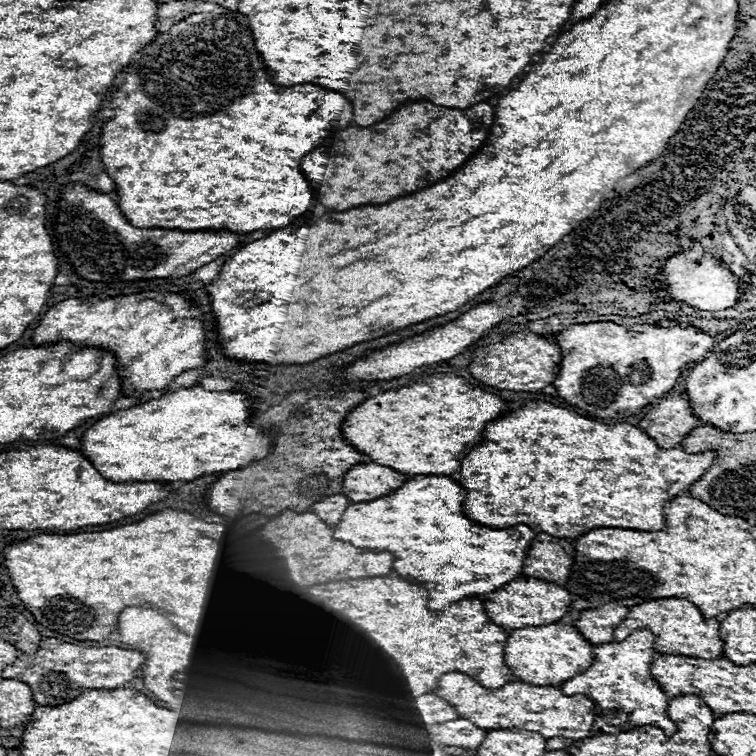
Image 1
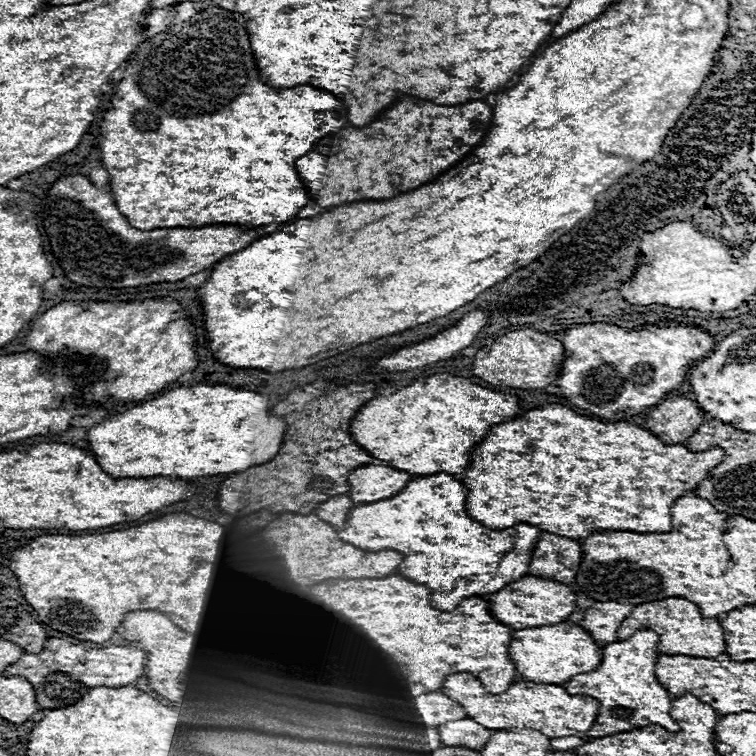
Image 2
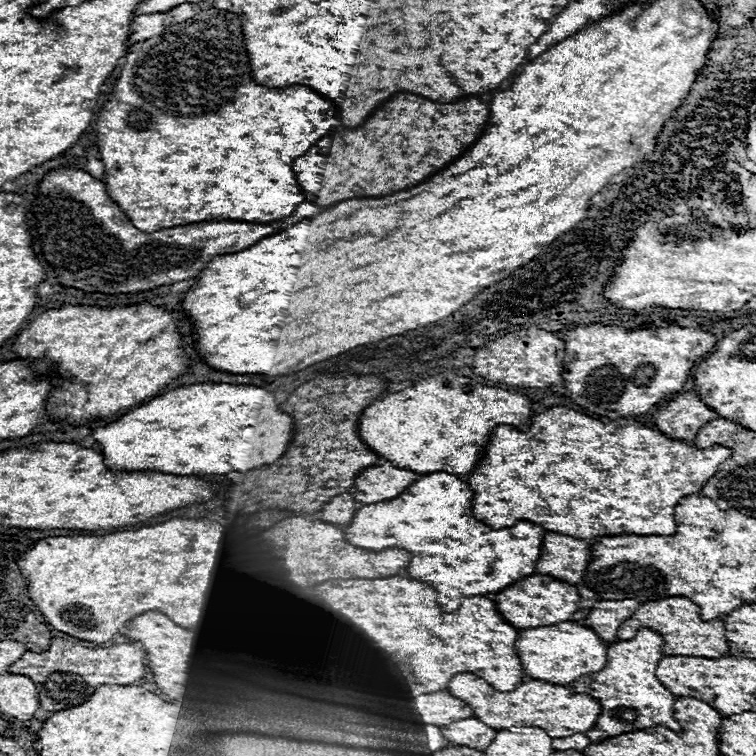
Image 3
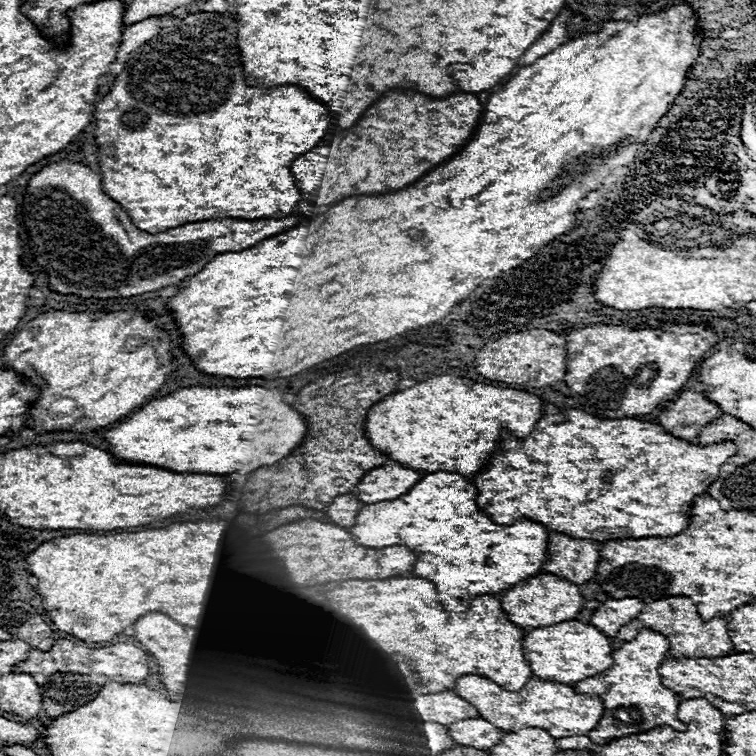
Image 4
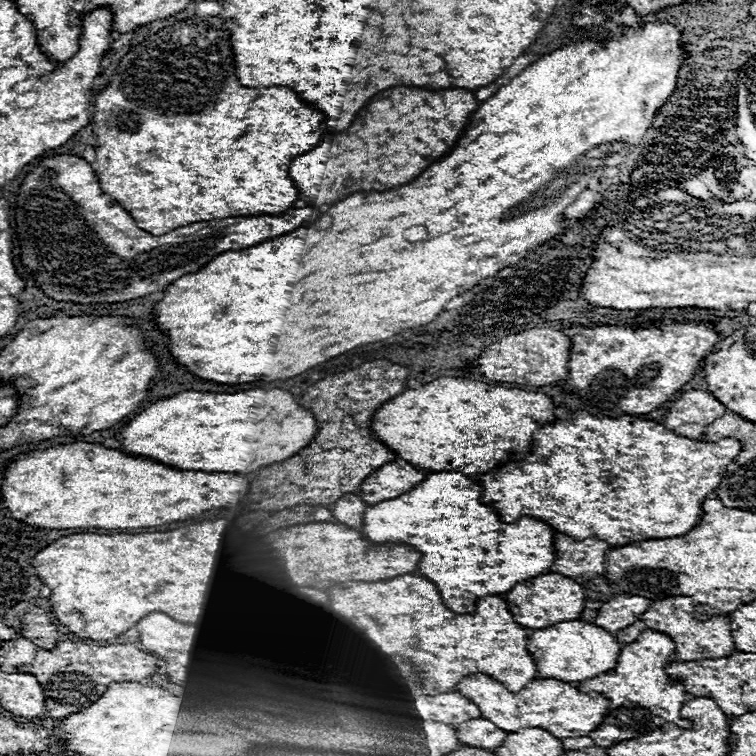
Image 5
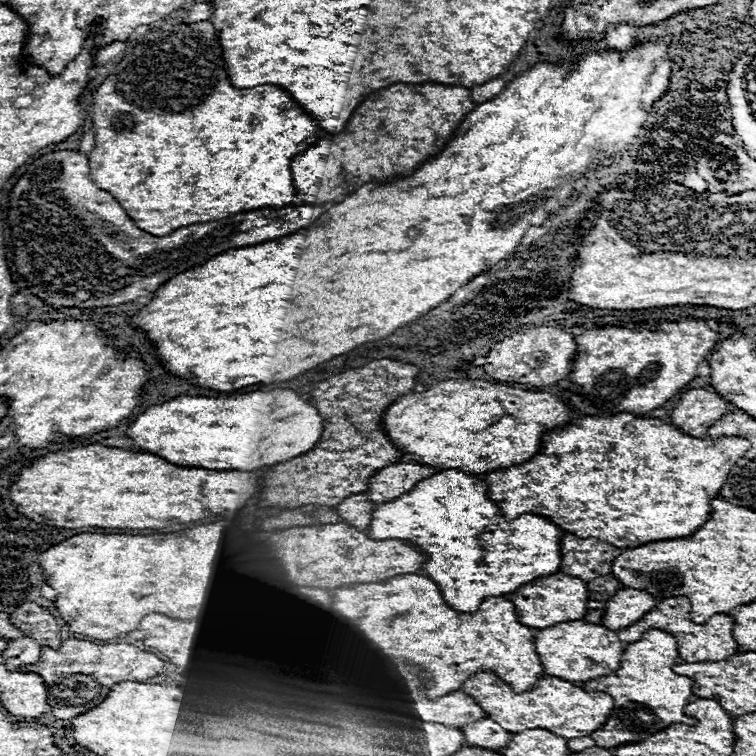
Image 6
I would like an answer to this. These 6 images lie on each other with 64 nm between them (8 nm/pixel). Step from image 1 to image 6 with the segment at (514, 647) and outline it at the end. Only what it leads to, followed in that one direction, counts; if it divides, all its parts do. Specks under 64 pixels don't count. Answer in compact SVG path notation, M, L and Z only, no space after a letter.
M582 620L560 622L536 632L536 652L542 660L544 674L568 682L586 682L598 676L606 676L606 672L616 672L620 668L624 648L626 644L620 642L614 630L608 630L600 624L588 624Z

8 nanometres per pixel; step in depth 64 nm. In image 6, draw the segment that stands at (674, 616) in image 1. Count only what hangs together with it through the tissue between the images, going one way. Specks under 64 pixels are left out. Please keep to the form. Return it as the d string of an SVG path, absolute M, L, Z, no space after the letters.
M666 598L658 606L654 606L650 612L646 612L638 622L618 630L616 634L624 644L630 644L630 642L638 642L644 636L646 630L658 628L658 630L666 630L666 632L676 636L678 652L680 652L680 658L684 662L704 662L704 660L728 660L728 658L732 658L740 650L736 640L734 640L734 634L732 634L734 620L728 614L718 614L718 616L712 616L706 624L694 624L690 620L690 608L692 606L686 598Z

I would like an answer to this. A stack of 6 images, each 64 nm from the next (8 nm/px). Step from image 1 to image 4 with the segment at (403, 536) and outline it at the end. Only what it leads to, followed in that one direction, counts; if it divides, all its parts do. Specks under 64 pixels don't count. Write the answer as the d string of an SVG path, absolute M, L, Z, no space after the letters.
M434 472L426 474L418 484L414 484L404 496L396 500L386 500L370 506L362 506L356 516L356 526L350 528L354 540L366 548L386 548L392 544L408 546L416 554L416 564L412 574L418 578L430 580L438 590L438 600L448 612L466 612L474 596L480 594L498 594L506 588L518 584L526 576L536 576L542 572L542 564L548 560L548 534L540 522L528 518L518 520L512 526L494 524L492 518L480 512L476 504L478 488L460 474L454 472Z

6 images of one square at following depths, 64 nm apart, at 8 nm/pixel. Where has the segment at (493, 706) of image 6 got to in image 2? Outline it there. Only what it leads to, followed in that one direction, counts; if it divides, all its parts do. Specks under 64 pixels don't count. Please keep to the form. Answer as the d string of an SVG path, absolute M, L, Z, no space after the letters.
M450 674L444 680L442 692L462 704L466 708L466 714L478 724L490 728L490 730L508 730L508 728L532 728L540 730L548 738L560 738L560 736L572 736L582 734L592 728L598 716L598 700L592 696L570 696L562 686L556 684L536 684L536 682L516 682L502 694L490 694L484 690L482 682L474 678L472 674Z

